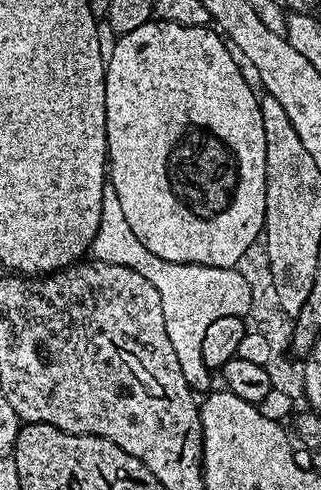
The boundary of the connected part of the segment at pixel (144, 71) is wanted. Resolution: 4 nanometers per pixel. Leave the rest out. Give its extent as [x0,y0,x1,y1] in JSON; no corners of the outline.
[105,18,268,268]

